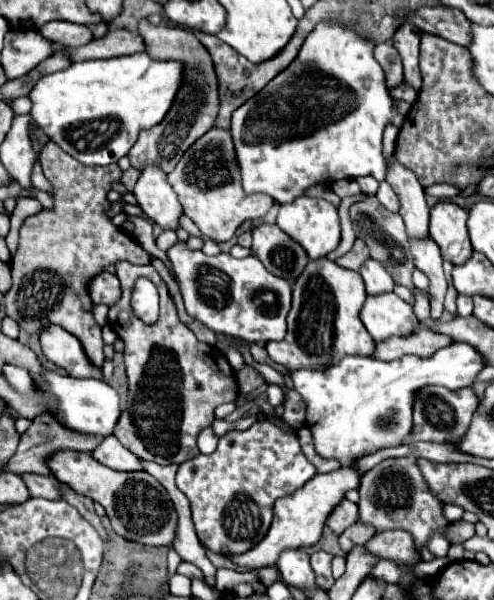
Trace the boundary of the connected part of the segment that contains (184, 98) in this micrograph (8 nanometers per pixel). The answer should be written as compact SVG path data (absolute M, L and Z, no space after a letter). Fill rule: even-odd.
M147 20L139 22L139 34L143 34L143 40L147 42L147 54L155 60L179 60L183 62L183 82L177 90L175 102L163 122L159 126L153 126L151 130L143 130L139 134L135 146L129 150L131 166L143 170L145 164L157 164L167 174L177 166L183 152L201 138L207 130L213 128L217 112L219 112L219 84L215 66L211 62L211 54L207 54L207 48L195 38L193 32L181 30L181 28L165 28L165 26L153 26Z

